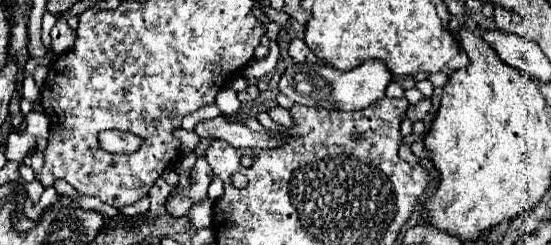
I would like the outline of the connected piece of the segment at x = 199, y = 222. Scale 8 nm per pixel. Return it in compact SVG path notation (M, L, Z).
M206 199L194 205L186 217L192 221L194 227L210 227L212 225L212 201Z

